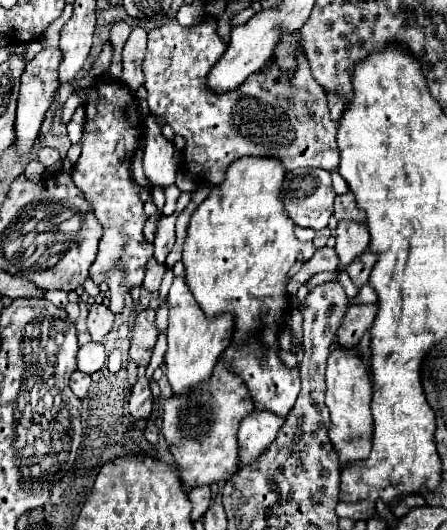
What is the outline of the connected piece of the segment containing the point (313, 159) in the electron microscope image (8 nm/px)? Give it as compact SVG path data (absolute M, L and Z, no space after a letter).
M209 17L199 25L183 27L177 19L169 19L165 25L149 31L147 55L143 61L147 103L153 115L161 115L167 125L173 127L175 135L185 139L183 147L183 165L195 175L199 181L219 185L225 179L225 171L231 161L241 157L275 157L283 163L287 171L299 167L321 167L333 171L339 167L339 149L337 149L337 123L329 119L327 95L325 89L313 79L309 63L301 51L295 53L297 69L289 73L281 73L277 63L271 61L267 67L249 75L245 83L241 83L233 91L215 93L207 85L207 75L213 65L225 53L227 43L217 35L217 19Z

